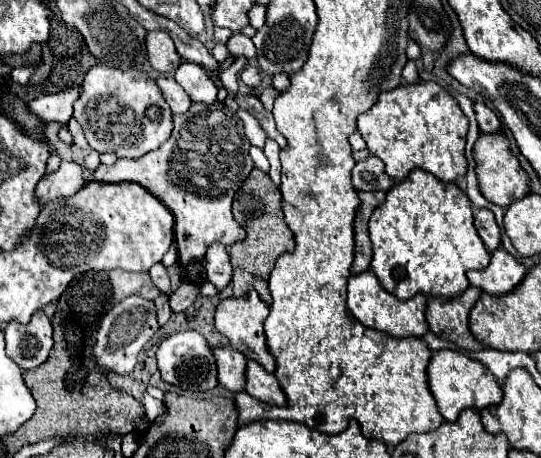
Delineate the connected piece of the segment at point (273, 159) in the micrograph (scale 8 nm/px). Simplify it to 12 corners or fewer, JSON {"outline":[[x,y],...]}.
{"outline":[[268,138],[264,146],[270,172],[268,176],[280,188],[280,148]]}

